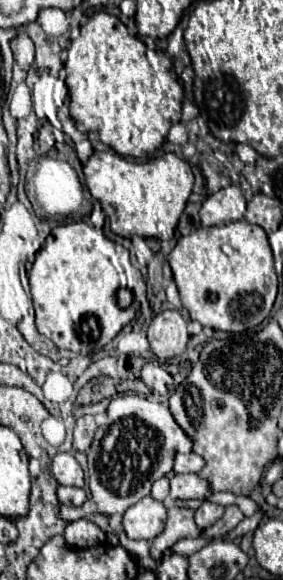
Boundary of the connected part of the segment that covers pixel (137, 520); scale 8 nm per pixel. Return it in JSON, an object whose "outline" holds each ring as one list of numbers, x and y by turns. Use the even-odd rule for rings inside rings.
{"outline":[[144,496,124,512,122,526,126,536,132,540,154,540,164,530,164,518,164,504,152,496]]}

